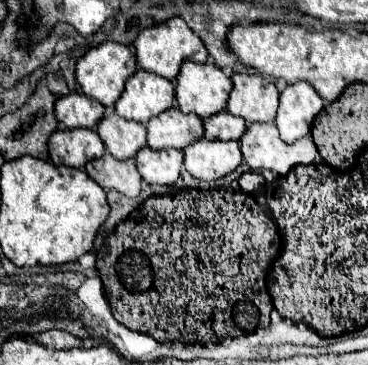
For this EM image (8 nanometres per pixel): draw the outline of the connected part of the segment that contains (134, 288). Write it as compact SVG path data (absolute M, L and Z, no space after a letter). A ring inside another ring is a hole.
M180 189L174 195L152 195L114 227L96 253L96 269L106 297L114 299L110 309L118 323L162 343L206 343L214 341L214 307L218 313L216 329L222 329L222 325L226 329L228 325L230 333L250 333L268 327L272 297L268 295L266 275L280 247L282 243L274 221L250 193L236 189ZM118 307L126 307L126 311L118 315Z

